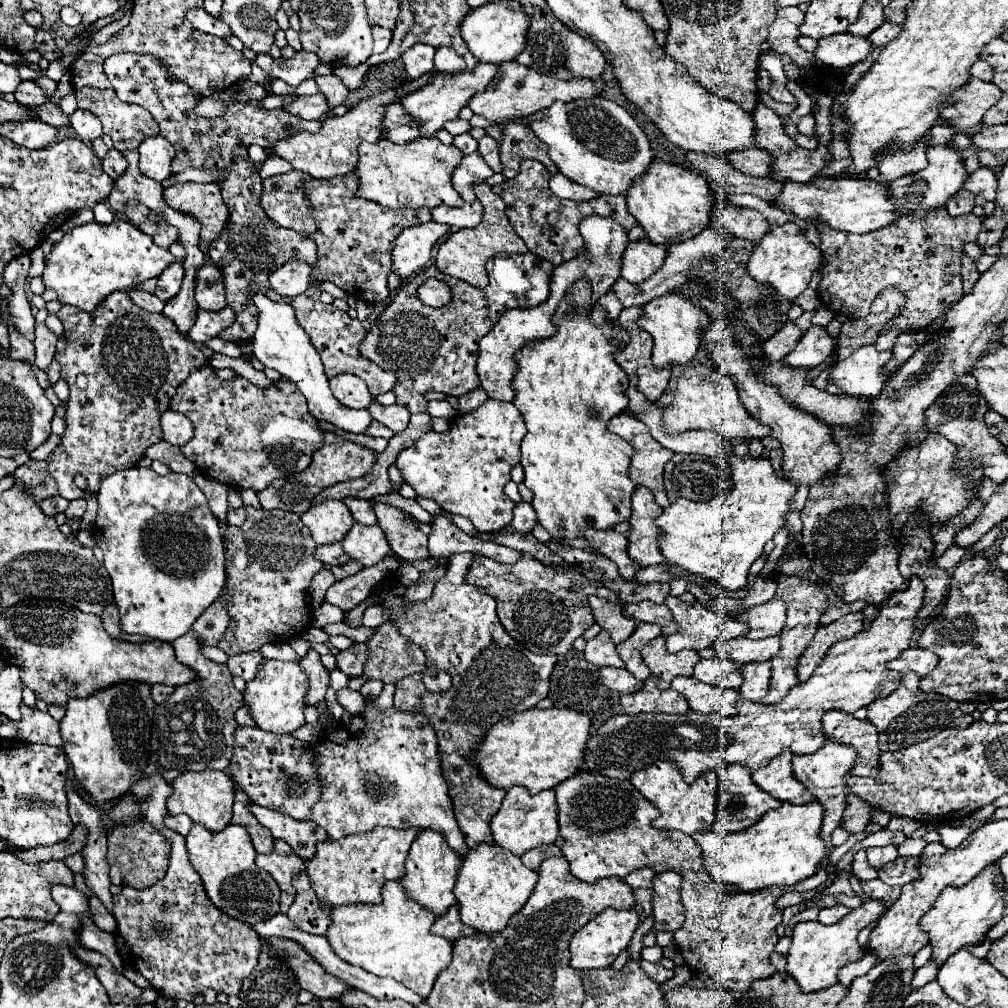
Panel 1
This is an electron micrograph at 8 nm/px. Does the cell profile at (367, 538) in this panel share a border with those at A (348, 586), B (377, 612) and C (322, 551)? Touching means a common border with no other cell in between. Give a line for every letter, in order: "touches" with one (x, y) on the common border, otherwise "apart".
A: touches (378, 562)
B: apart
C: touches (343, 551)

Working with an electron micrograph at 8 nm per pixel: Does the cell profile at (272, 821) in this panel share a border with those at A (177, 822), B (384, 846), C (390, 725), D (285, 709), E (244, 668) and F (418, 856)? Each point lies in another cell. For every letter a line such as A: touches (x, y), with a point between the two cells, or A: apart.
A: apart
B: touches (315, 849)
C: touches (321, 827)
D: apart
E: apart
F: apart

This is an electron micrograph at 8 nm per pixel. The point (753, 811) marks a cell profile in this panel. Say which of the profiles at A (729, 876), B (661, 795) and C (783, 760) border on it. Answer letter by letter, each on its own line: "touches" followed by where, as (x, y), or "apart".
A: touches (748, 826)
B: touches (716, 800)
C: touches (763, 789)

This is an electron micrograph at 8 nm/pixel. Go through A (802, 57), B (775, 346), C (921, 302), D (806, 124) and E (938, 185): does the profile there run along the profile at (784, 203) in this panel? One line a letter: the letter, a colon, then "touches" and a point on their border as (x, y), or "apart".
A: apart
B: apart
C: touches (857, 233)
D: apart
E: touches (891, 201)

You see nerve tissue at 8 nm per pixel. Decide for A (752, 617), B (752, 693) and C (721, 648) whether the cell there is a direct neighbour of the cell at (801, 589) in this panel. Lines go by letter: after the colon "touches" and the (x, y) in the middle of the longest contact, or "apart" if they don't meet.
A: touches (786, 611)
B: touches (769, 682)
C: touches (780, 647)

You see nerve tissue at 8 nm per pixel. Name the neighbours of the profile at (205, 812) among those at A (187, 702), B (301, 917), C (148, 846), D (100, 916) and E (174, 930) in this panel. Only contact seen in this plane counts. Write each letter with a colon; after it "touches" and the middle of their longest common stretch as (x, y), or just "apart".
A: touches (197, 771)
B: apart
C: apart
D: apart
E: touches (167, 797)

